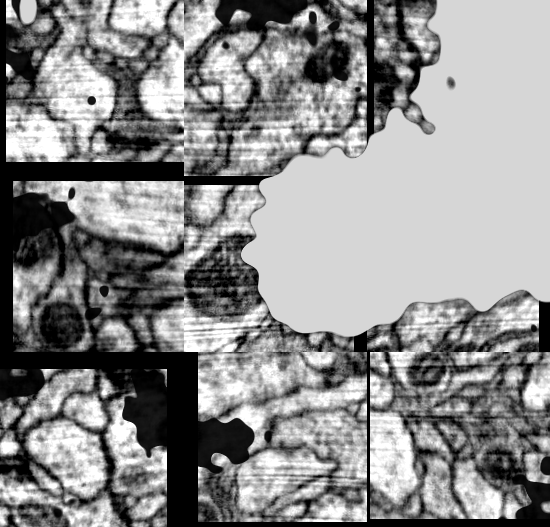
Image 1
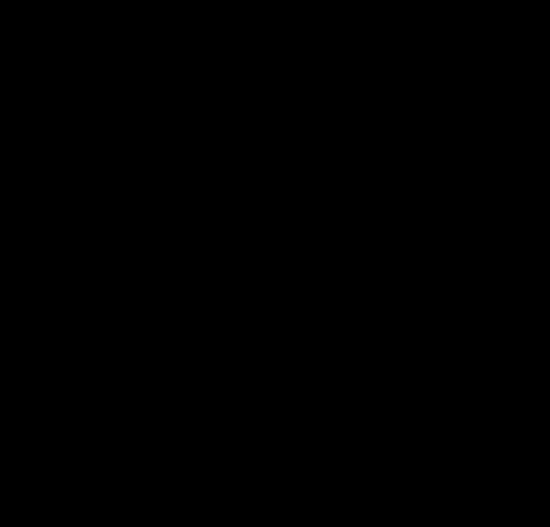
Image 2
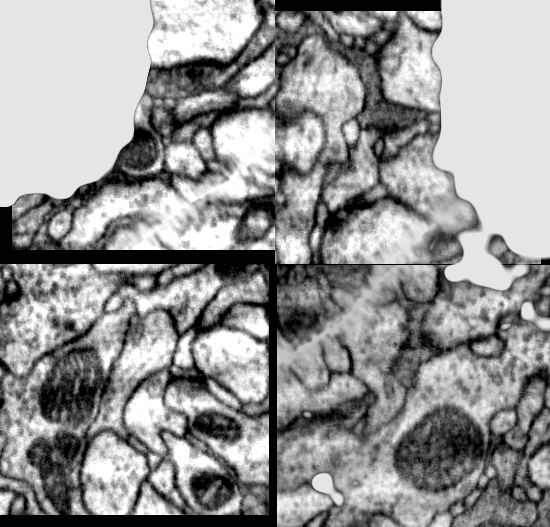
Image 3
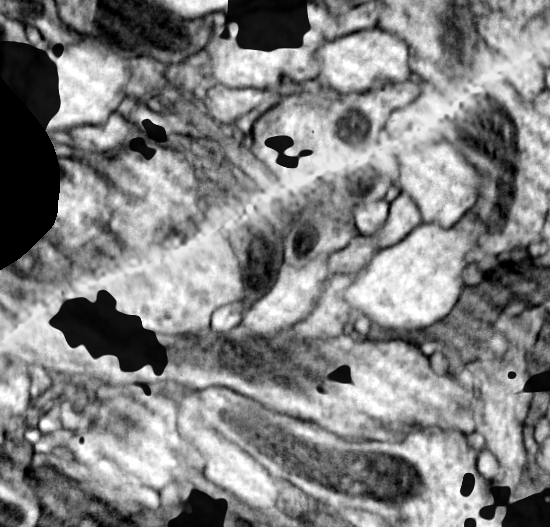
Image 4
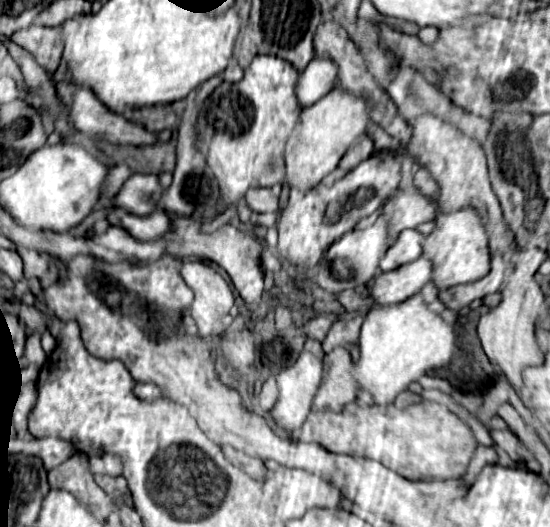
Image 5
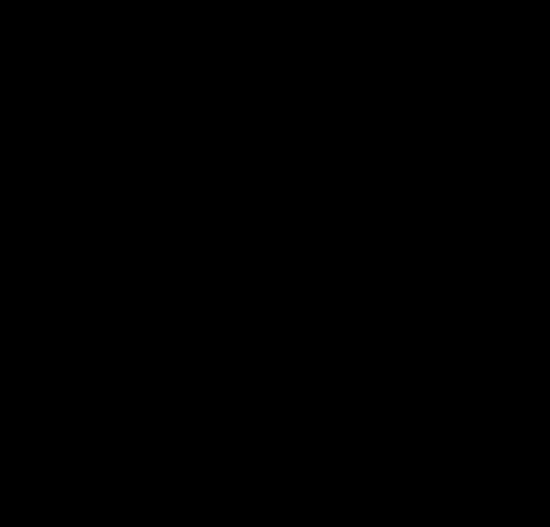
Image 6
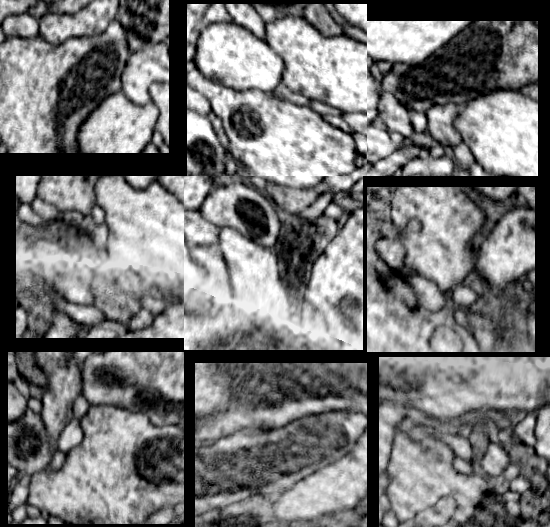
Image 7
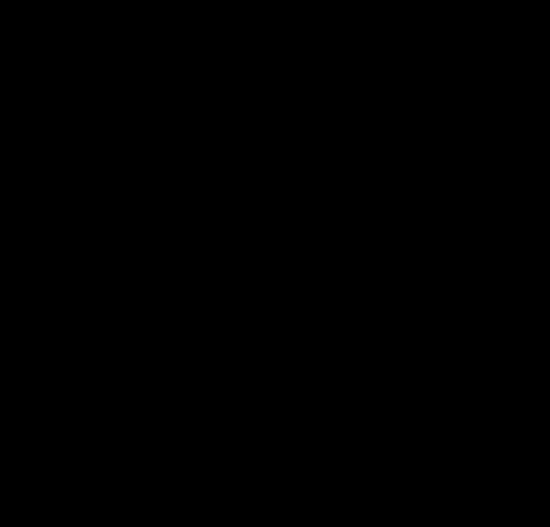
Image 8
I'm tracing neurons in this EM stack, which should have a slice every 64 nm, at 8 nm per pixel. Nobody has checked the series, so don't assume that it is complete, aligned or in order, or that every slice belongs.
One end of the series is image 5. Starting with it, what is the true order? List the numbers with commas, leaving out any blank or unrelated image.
5, 1, 3, 4, 7

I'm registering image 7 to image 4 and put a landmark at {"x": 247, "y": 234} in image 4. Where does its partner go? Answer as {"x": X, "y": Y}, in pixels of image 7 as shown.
{"x": 316, "y": 232}

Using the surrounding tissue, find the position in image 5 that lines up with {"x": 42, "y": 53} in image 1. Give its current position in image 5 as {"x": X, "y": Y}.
{"x": 547, "y": 294}

